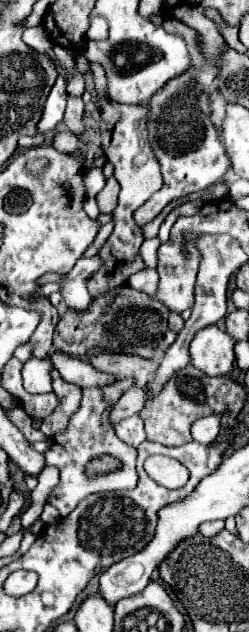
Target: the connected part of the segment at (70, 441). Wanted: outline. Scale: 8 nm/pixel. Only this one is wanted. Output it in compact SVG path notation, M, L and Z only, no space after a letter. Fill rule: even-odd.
M89 386L82 390L82 398L79 410L71 417L66 430L53 436L50 447L45 452L45 464L59 468L59 484L51 490L47 504L55 506L61 516L67 516L83 498L95 492L111 492L111 490L131 490L137 486L137 470L135 470L135 458L137 450L123 440L117 438L113 424L109 422L109 414L113 410L113 402L107 402L103 398L101 388ZM99 454L111 454L123 462L123 468L111 474L103 474L97 478L85 476L85 466L91 458Z

